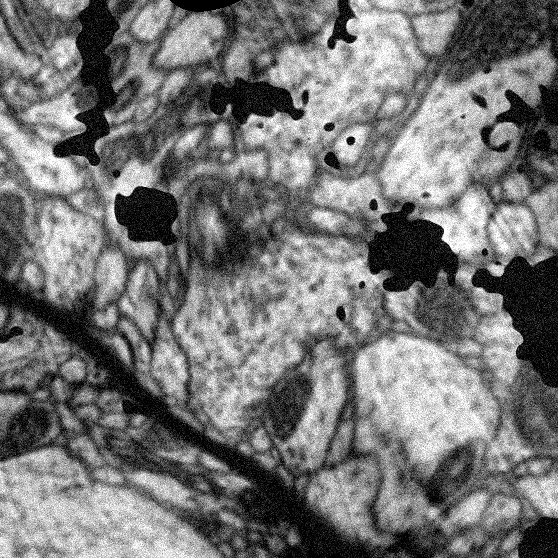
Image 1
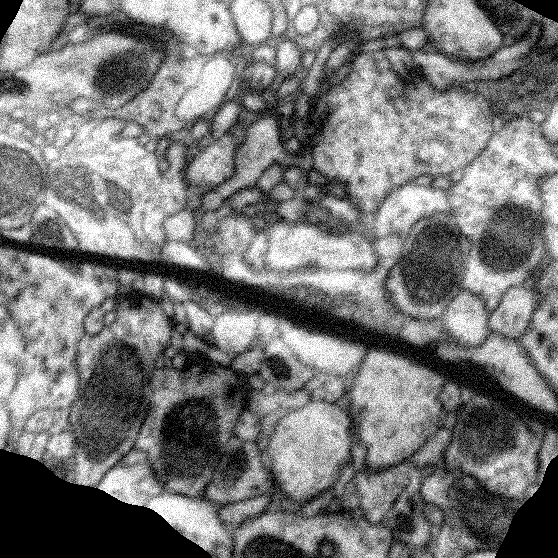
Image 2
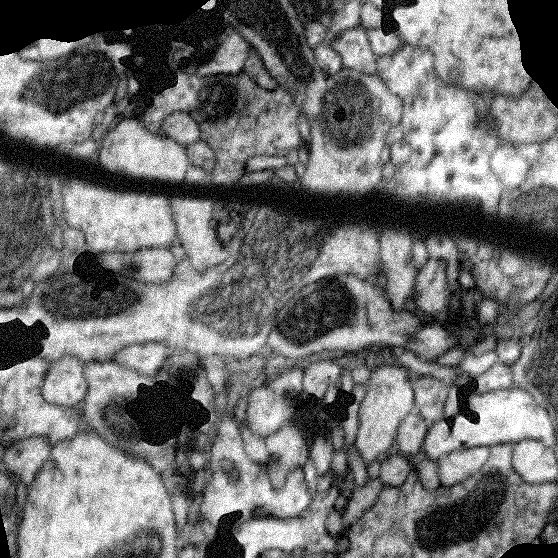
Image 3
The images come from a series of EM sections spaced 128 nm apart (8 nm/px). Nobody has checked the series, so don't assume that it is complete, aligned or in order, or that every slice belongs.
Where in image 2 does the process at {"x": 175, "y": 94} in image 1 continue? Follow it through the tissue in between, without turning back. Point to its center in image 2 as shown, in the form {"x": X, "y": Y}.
{"x": 287, "y": 57}

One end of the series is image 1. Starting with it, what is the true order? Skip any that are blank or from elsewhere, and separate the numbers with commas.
1, 3, 2

